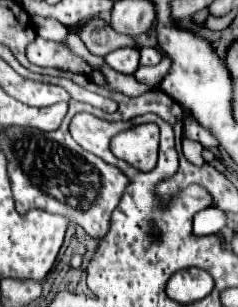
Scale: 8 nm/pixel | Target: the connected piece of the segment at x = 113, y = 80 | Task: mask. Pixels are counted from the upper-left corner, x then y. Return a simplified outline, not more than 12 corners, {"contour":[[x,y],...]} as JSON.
{"contour":[[109,65],[99,71],[115,91],[135,97],[151,89],[133,75],[117,73]]}

